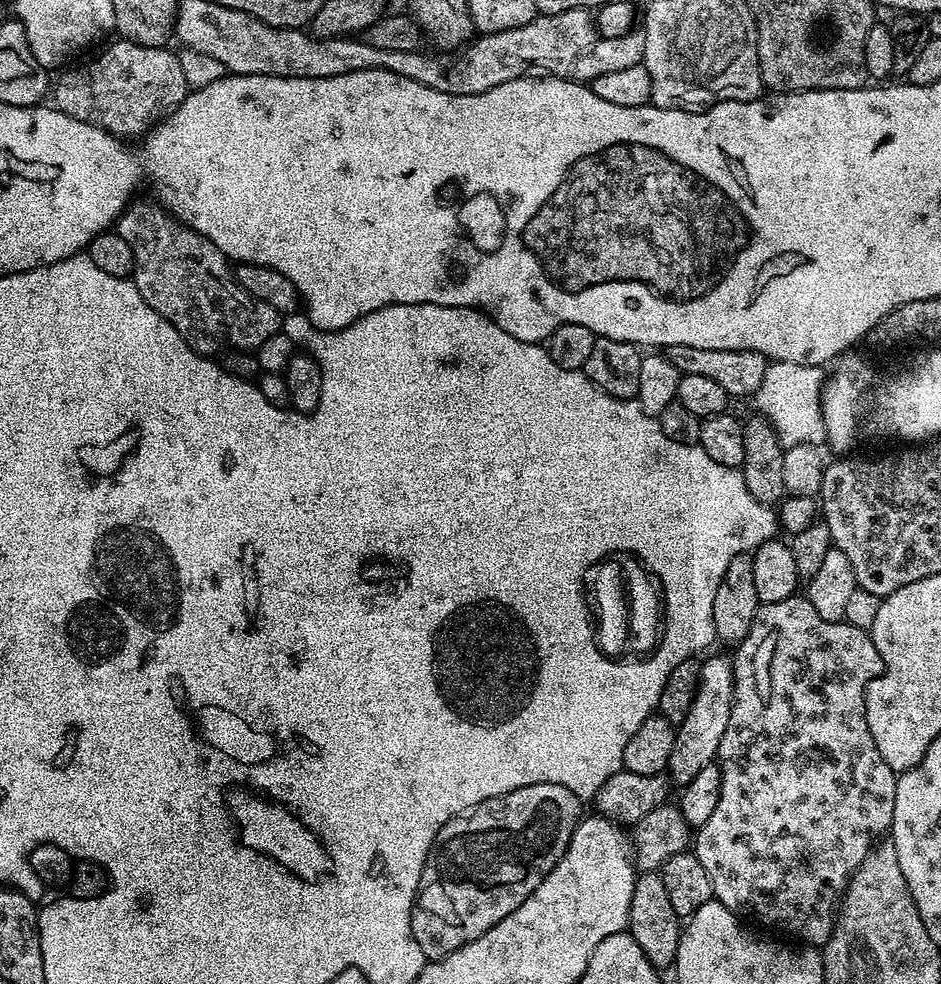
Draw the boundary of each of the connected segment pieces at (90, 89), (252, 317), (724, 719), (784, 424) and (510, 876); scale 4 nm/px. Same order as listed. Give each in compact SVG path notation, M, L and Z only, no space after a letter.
M116 38L111 41L112 45L109 46L108 49L105 50L104 53L101 54L100 57L97 58L93 64L88 64L85 68L72 68L69 72L61 71L59 75L60 77L55 77L54 87L51 89L50 96L53 100L55 107L59 108L60 111L65 112L66 114L70 114L70 118L78 118L82 122L86 122L87 124L93 124L94 126L98 126L102 130L106 130L110 133L111 136L119 136L121 138L132 138L128 136L136 136L135 138L140 138L145 135L153 126L160 123L161 120L164 119L168 113L172 112L185 100L190 91L188 87L188 83L186 82L186 77L182 71L182 62L180 61L179 55L174 51L171 52L171 47L159 47L155 48L154 46L142 46L136 45L132 41L123 40L121 38Z
M151 199L138 200L129 203L114 225L114 231L126 238L126 242L130 242L130 250L134 250L131 279L138 286L138 294L142 294L148 305L162 318L166 318L174 330L178 330L181 338L195 352L203 353L208 350L204 348L210 347L212 343L229 344L232 350L255 350L262 346L262 342L266 342L266 338L270 338L270 334L281 331L281 313L266 306L266 302L258 302L240 288L218 246L214 246L194 229L181 224L175 215L169 214L159 203Z
M726 655L712 656L705 664L699 665L700 685L696 688L694 702L690 702L690 710L682 722L675 725L676 737L674 750L670 750L670 762L666 772L671 783L683 786L702 770L702 766L713 763L719 757L722 746L722 734L726 734L726 726L730 722L730 710L734 700L734 674L732 661Z
M773 360L762 376L762 386L758 386L754 394L755 411L772 423L772 429L784 448L793 448L799 444L820 446L825 443L826 426L820 405L820 392L826 379L824 371L823 367L814 364Z
M535 784L490 798L463 816L455 816L446 822L428 851L420 891L416 893L416 903L412 905L412 937L422 948L425 958L434 961L449 956L518 910L518 906L522 906L522 902L534 894L537 886L550 874L550 870L554 870L568 849L576 825L582 819L580 808L582 802L574 793L566 790L566 786Z

